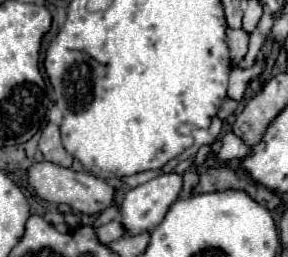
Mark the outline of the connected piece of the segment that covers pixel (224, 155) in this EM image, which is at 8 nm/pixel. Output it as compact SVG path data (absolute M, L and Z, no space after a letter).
M227 134L223 140L223 146L221 150L215 154L219 162L229 162L229 160L235 160L235 158L243 158L249 154L249 146L245 146L235 134Z

